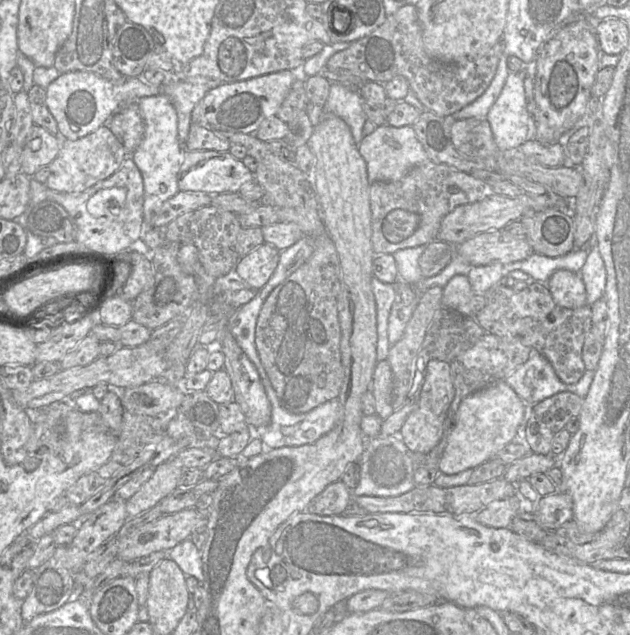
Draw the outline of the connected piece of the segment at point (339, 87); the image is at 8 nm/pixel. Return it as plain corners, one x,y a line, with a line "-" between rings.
332,83
325,105
325,112
331,112
347,123
357,147
364,138
362,130
367,120
362,99
359,91
351,90
341,83

